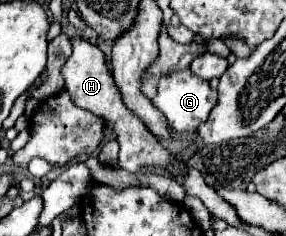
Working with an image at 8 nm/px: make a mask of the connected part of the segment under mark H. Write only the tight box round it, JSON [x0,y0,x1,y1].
[62,37,174,177]

